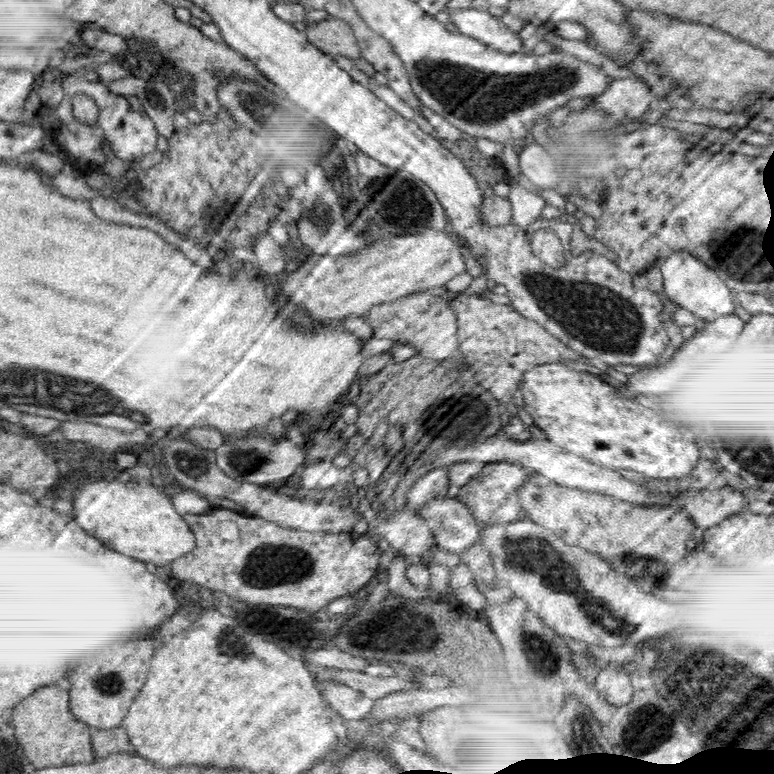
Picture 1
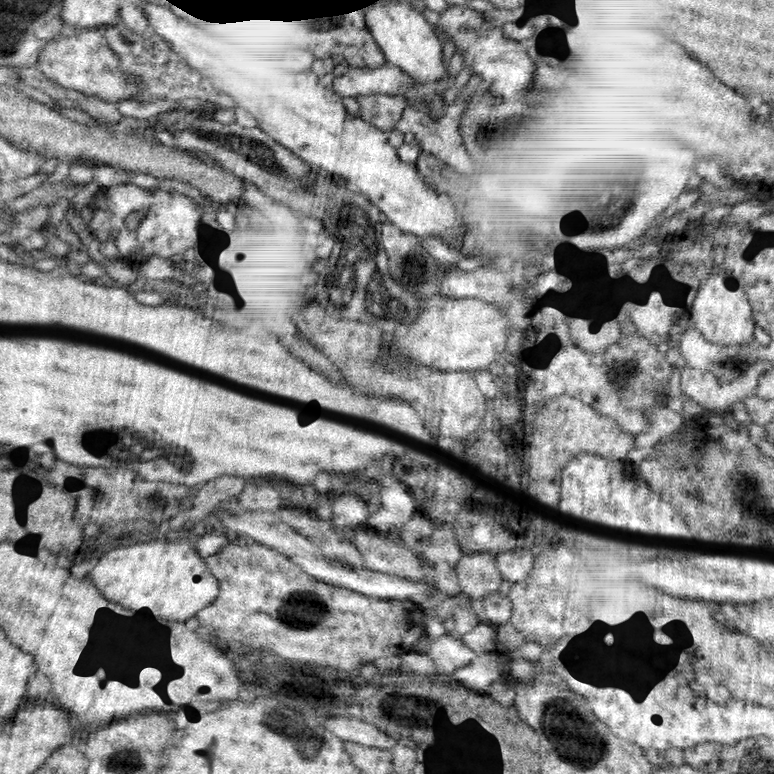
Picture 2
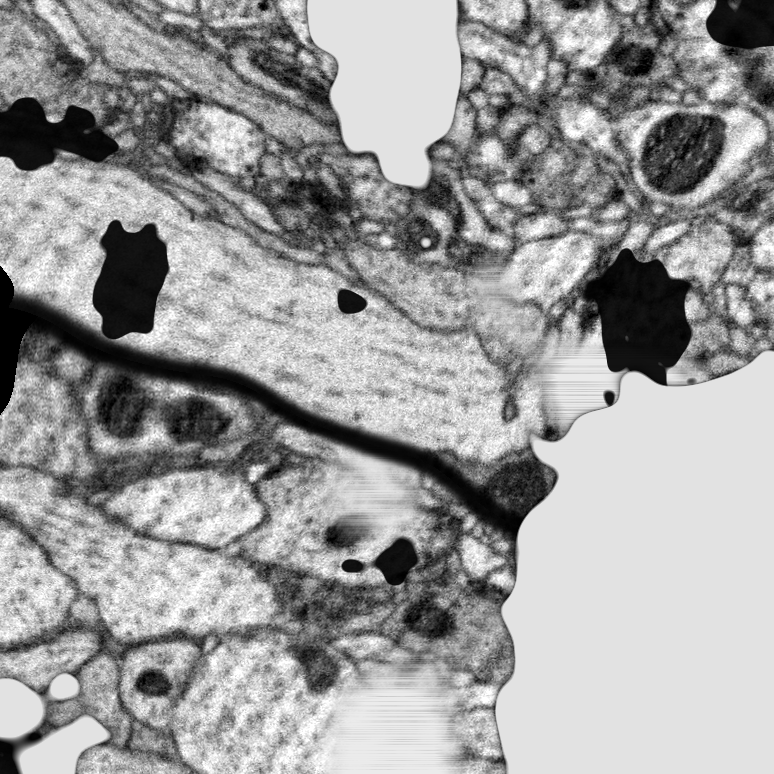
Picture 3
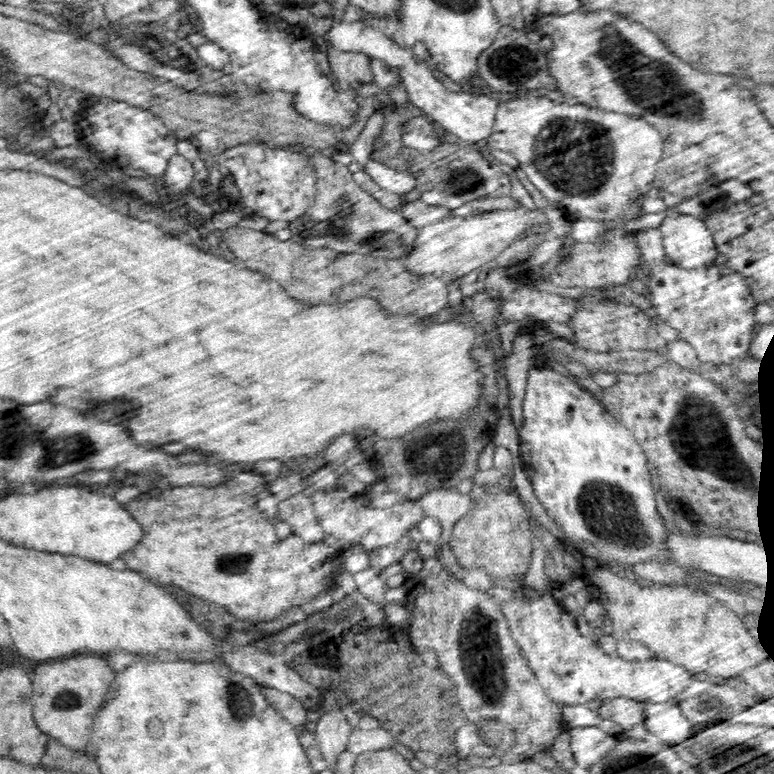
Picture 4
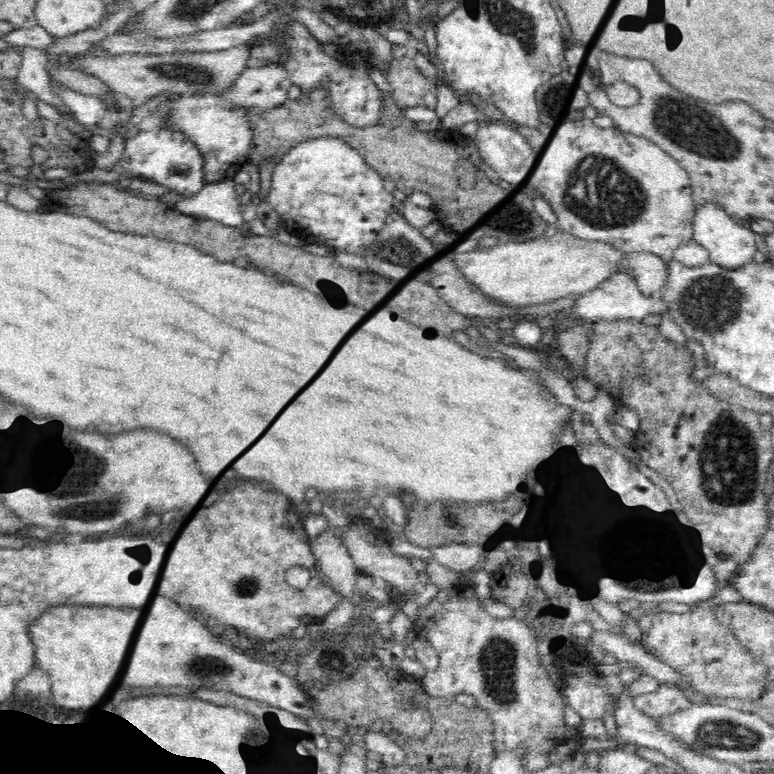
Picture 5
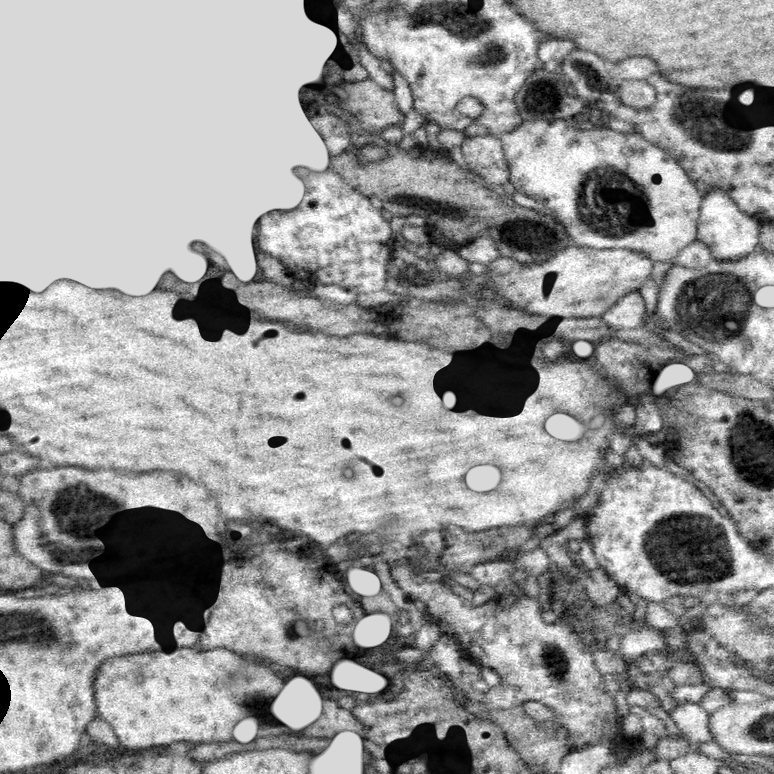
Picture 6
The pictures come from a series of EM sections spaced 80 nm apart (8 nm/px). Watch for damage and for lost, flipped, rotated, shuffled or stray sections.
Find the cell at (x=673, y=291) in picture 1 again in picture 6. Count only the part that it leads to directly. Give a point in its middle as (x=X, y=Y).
(x=722, y=226)

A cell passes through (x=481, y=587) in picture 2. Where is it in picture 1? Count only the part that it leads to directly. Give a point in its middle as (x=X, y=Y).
(x=425, y=488)

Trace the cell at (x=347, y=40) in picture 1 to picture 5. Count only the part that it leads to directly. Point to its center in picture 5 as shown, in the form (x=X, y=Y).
(x=408, y=88)

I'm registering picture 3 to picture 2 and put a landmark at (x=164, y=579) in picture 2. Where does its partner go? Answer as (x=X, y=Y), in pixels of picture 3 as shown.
(x=208, y=505)

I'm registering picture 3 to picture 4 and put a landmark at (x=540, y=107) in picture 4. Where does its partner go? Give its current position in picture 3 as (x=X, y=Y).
(x=655, y=105)

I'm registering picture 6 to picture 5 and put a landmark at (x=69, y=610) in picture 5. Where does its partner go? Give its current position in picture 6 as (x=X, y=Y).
(x=113, y=652)

